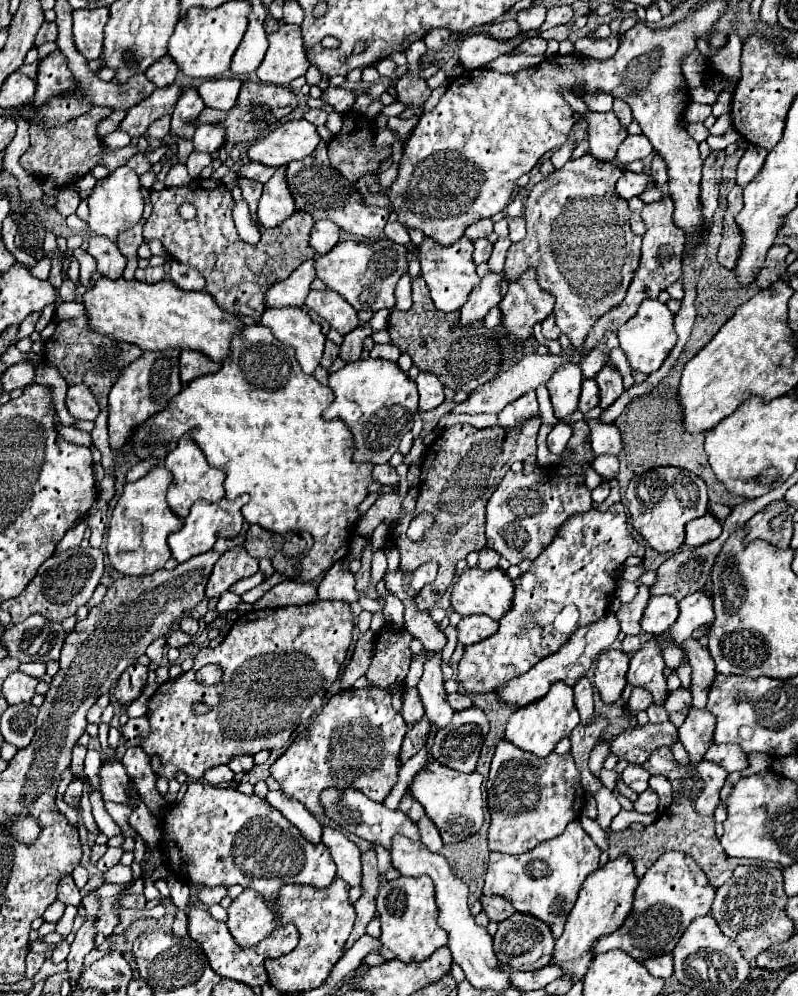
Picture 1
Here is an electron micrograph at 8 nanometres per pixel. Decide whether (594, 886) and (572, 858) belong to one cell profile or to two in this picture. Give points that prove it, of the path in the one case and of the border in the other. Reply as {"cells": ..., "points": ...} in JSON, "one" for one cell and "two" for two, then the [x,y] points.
{"cells":"two","points":[[563,931],[566,919],[569,917],[570,911],[579,897],[579,892],[585,880],[595,870],[598,870],[600,865]]}

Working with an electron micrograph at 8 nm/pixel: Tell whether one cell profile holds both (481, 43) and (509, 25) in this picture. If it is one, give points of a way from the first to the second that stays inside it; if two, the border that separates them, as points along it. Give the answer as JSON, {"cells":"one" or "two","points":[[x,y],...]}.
{"cells":"two","points":[[488,34],[495,38],[495,40],[508,42],[509,40],[515,39],[515,36],[518,36],[520,33]]}

